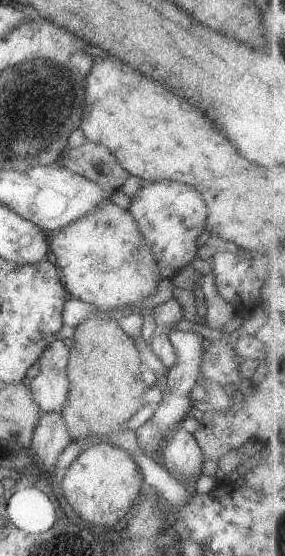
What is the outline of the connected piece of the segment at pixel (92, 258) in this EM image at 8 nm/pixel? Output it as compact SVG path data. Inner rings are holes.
M103 200L93 211L54 231L49 253L64 273L68 296L102 310L142 301L154 293L162 280L149 245L144 242L132 215L111 200Z

